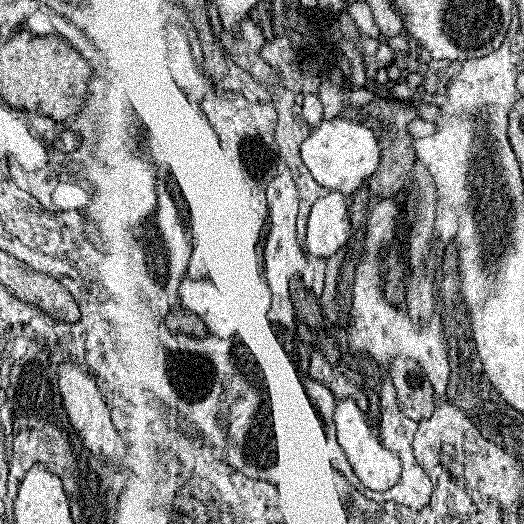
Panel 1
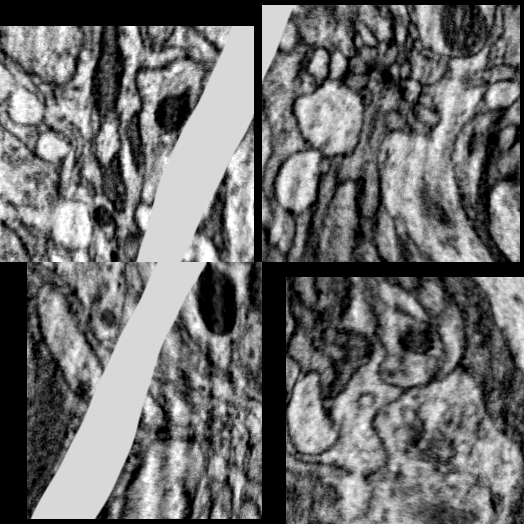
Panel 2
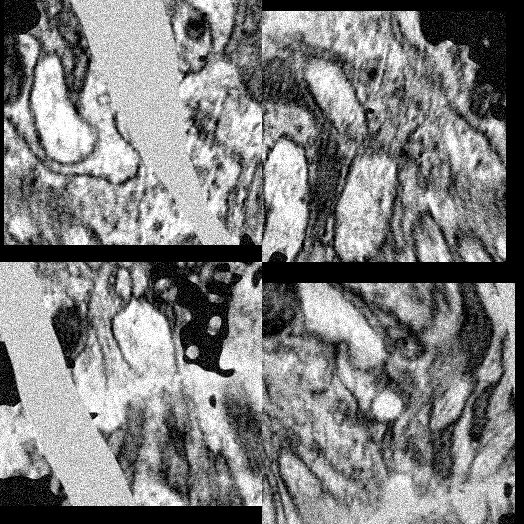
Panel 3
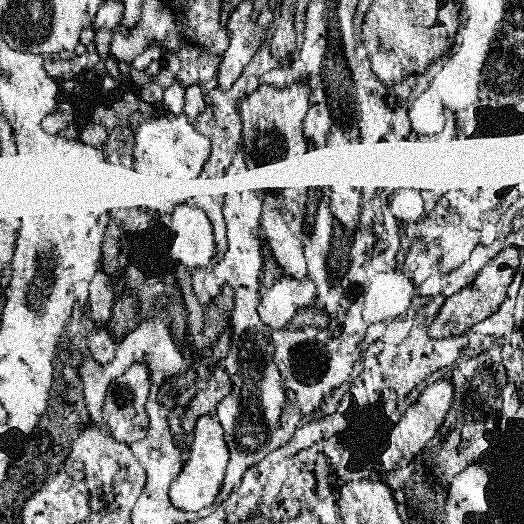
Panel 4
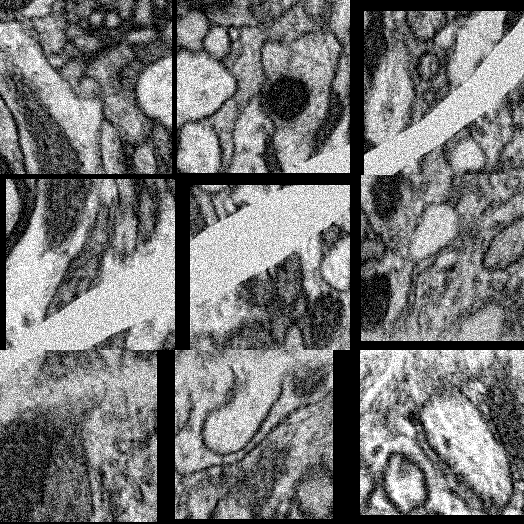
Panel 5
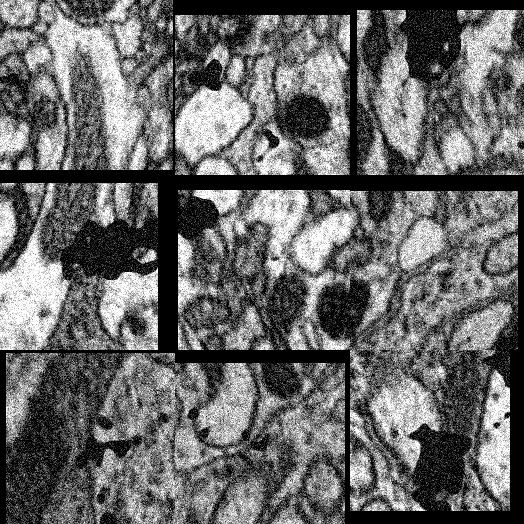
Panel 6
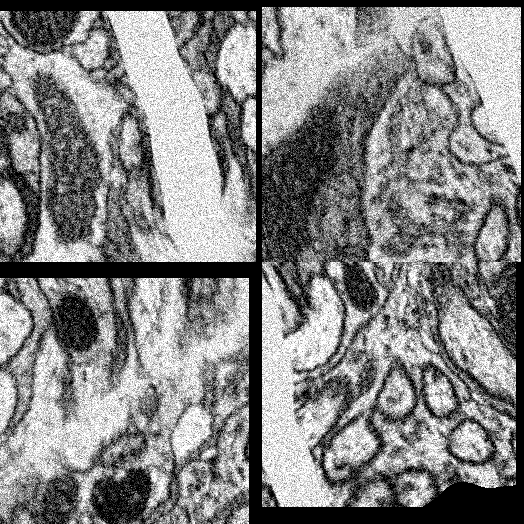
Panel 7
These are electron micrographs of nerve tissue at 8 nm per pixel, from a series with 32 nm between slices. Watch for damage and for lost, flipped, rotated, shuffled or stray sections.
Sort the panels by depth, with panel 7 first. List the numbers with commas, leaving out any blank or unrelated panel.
7, 6, 5, 1, 3, 4, 2

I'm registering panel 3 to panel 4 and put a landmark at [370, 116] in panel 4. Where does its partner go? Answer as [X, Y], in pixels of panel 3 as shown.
[432, 367]

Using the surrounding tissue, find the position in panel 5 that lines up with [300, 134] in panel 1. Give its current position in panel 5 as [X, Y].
[235, 69]

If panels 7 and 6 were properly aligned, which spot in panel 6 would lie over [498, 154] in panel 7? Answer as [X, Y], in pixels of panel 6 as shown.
[211, 457]

